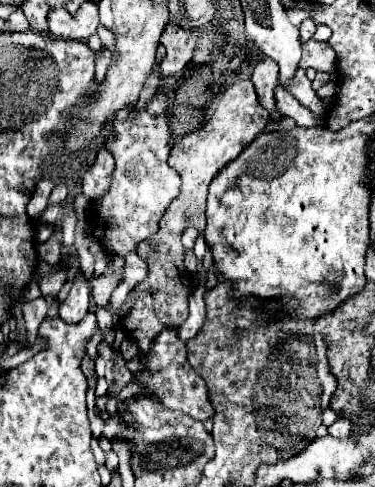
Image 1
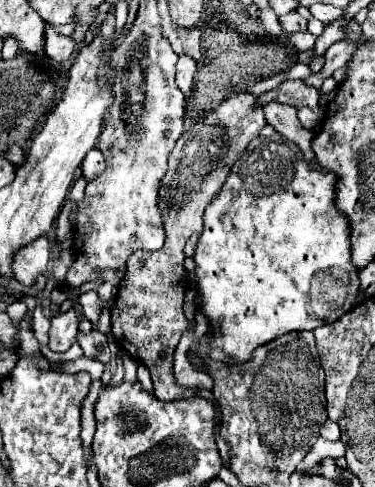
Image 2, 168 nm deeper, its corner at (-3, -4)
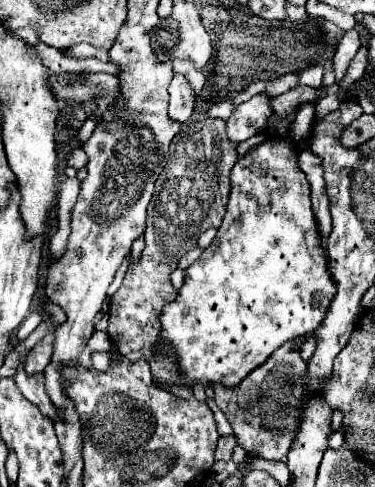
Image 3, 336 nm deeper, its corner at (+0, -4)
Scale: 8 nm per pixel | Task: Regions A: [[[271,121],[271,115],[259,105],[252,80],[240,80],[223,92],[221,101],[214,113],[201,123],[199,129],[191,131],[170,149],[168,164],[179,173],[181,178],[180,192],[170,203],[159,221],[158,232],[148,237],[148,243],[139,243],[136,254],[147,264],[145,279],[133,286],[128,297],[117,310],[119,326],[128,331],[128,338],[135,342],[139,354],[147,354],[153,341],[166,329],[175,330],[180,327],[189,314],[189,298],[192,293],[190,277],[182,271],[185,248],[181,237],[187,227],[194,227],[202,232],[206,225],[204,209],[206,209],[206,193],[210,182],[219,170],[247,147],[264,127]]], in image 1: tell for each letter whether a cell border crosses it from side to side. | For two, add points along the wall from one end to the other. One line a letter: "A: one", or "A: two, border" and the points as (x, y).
A: one

